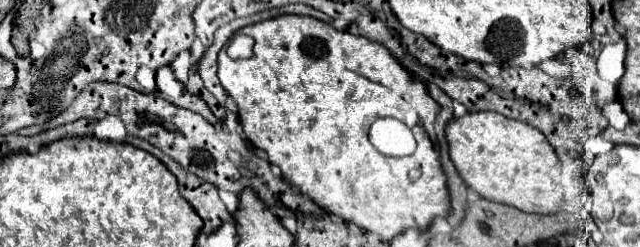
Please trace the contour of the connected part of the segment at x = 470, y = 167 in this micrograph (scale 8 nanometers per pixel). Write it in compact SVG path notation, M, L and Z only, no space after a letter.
M473 111L463 117L453 117L447 127L445 127L445 137L449 145L449 157L461 175L461 179L475 189L481 197L495 201L495 203L505 203L511 207L517 207L525 213L555 213L563 205L563 193L561 193L561 163L545 139L545 135L515 119L507 119L501 113L495 111Z

